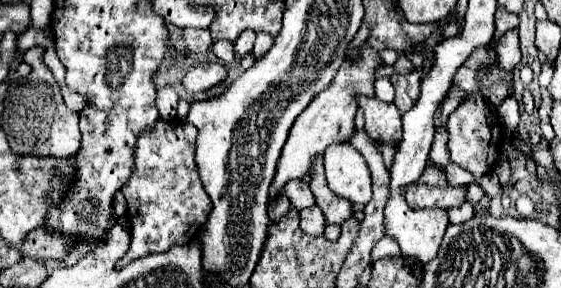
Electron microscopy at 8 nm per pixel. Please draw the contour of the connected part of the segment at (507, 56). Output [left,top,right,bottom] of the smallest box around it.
[497,28,521,72]

